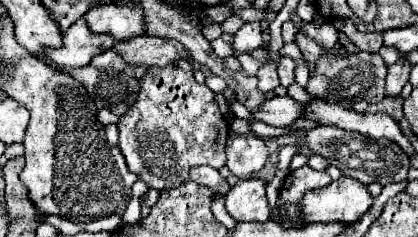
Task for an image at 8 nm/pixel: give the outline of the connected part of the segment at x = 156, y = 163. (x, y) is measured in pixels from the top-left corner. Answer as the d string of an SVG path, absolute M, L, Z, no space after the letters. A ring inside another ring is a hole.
M188 61L170 63L166 67L148 67L146 75L140 79L140 89L134 105L120 115L118 121L120 131L120 151L126 157L128 169L136 171L140 179L156 191L170 191L172 187L180 187L180 183L188 181L188 173L192 167L208 165L220 169L226 165L226 137L228 137L228 121L220 113L218 103L214 101L214 93L206 85L198 85L194 81L194 71Z

